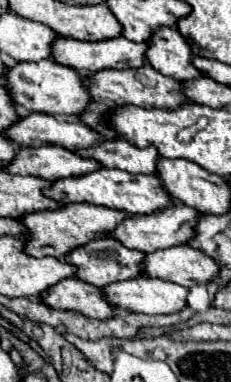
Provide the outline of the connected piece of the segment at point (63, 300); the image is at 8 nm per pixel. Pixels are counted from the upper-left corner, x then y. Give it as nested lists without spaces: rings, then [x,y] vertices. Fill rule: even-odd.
[[[76,278],[60,280],[60,284],[56,284],[52,292],[44,292],[40,300],[44,300],[44,304],[52,304],[52,308],[80,312],[88,318],[106,320],[112,316],[112,306],[102,298],[100,288]]]

